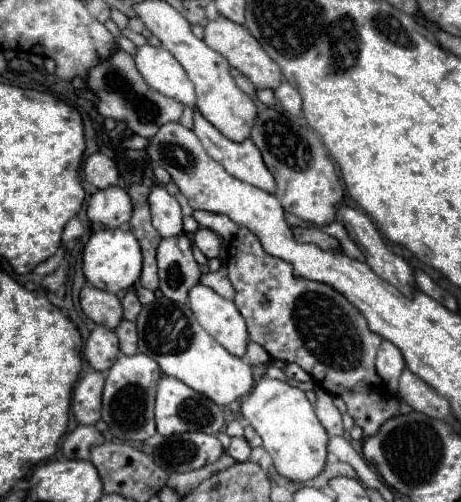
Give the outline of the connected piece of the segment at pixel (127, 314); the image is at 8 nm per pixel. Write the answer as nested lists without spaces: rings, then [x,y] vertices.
[[[127,291],[127,295],[123,297],[123,317],[129,321],[135,321],[139,311],[141,311],[141,303],[139,303],[137,295],[133,291]]]

